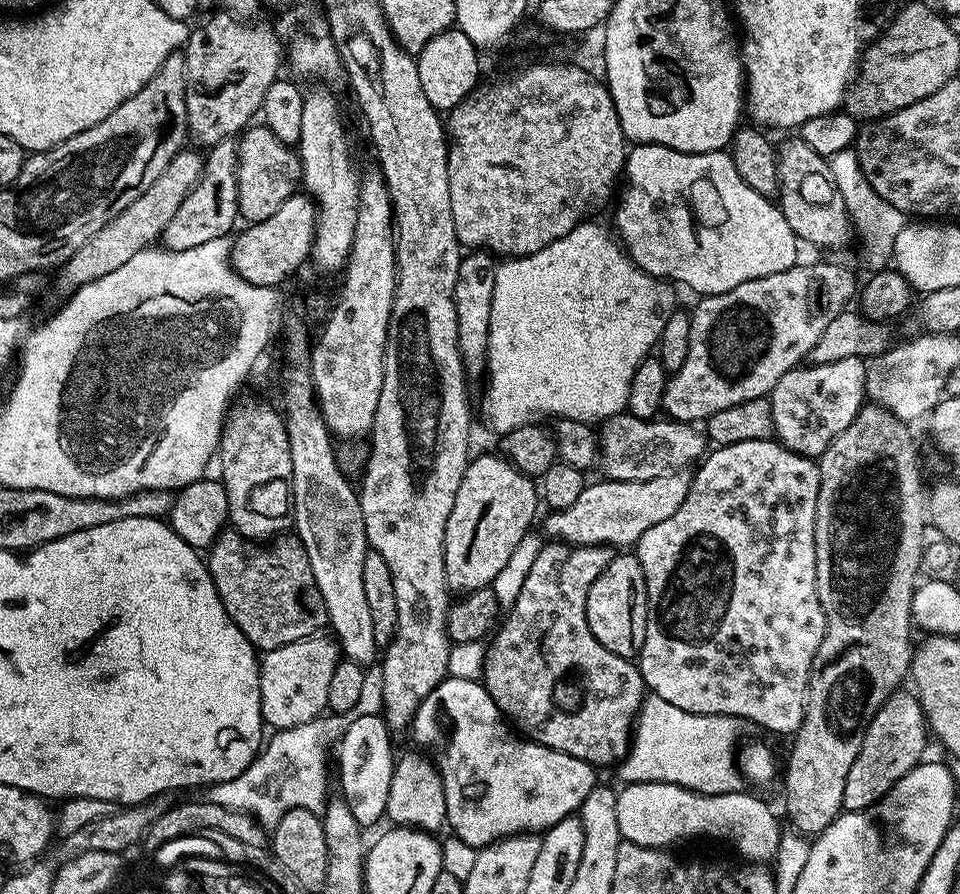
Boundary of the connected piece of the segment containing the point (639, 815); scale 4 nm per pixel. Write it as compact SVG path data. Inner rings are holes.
M646 782L645 784L624 784L616 793L618 806L618 830L621 837L629 844L637 844L643 848L671 849L671 844L679 840L696 840L699 836L709 836L712 840L725 840L733 844L744 855L748 862L768 862L773 859L778 850L782 825L776 821L772 808L764 800L751 796L747 790L739 792L723 792L707 796L677 784L663 784L662 782Z

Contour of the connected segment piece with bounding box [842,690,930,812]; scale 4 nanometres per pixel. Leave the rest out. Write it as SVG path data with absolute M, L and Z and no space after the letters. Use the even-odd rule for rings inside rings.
M897 690L885 700L884 705L864 729L862 746L850 774L846 774L846 790L842 790L843 811L861 812L876 804L907 774L915 764L925 759L924 747L930 741L930 729L924 719L924 709L915 695L907 696Z

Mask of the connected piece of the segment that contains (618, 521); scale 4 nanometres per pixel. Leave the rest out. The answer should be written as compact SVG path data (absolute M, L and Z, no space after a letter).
M688 470L671 472L662 478L649 480L609 480L600 478L597 484L585 483L582 495L574 506L566 506L549 511L544 520L543 535L556 542L565 544L598 544L617 546L616 544L635 544L658 522L666 522L686 498L692 485L693 473Z

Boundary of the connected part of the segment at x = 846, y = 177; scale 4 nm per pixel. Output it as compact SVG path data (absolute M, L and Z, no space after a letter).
M851 147L836 153L828 160L828 169L832 172L832 181L836 184L842 196L842 202L848 211L851 227L860 235L860 248L864 251L864 260L869 264L869 269L884 270L889 267L888 259L896 248L896 243L901 243L906 217L904 213L890 206L866 182L866 174L862 174L862 166L858 162L855 151Z

